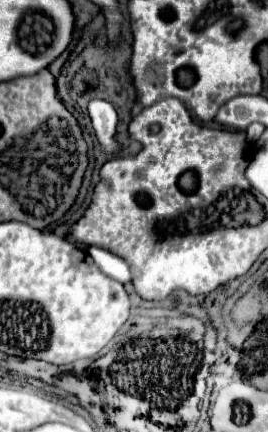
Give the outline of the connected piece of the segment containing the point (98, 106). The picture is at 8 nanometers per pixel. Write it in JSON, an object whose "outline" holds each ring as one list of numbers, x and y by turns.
{"outline":[[93,99,93,101,89,101,87,111,89,111,91,123,93,123,93,129,97,133,101,147,105,151,117,151,119,145,113,139,115,127,117,127,117,113,115,113,113,105,103,101,103,99]]}

